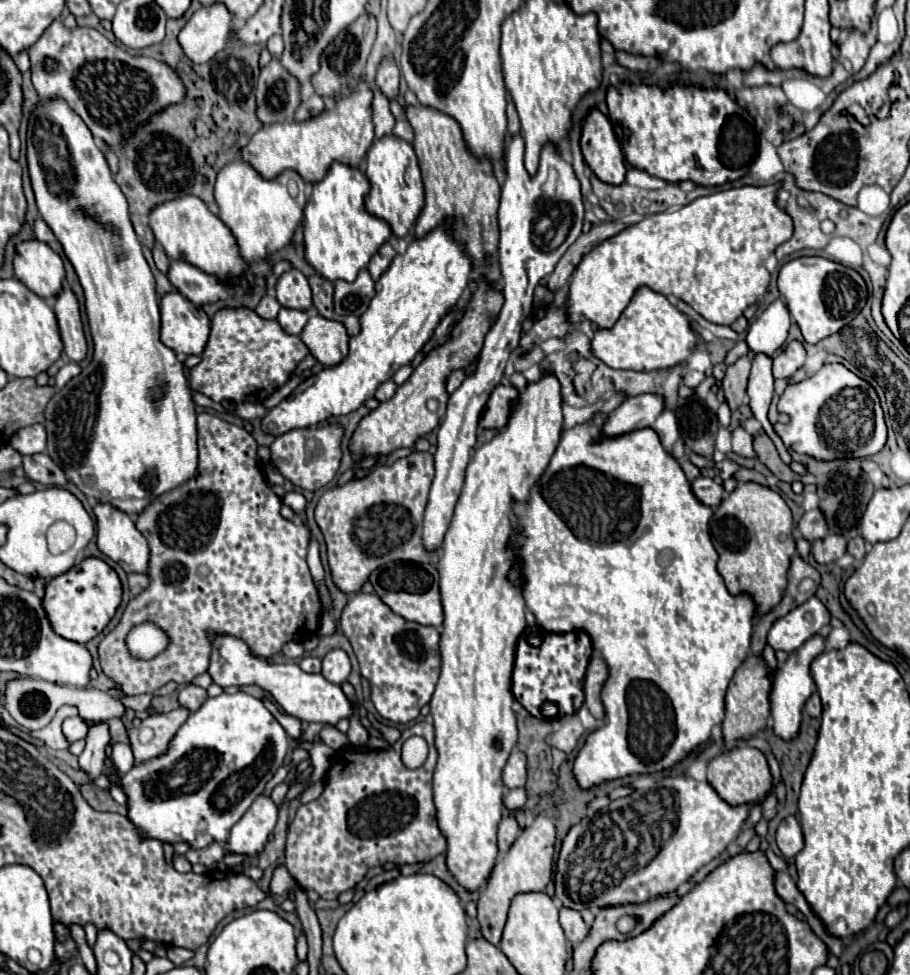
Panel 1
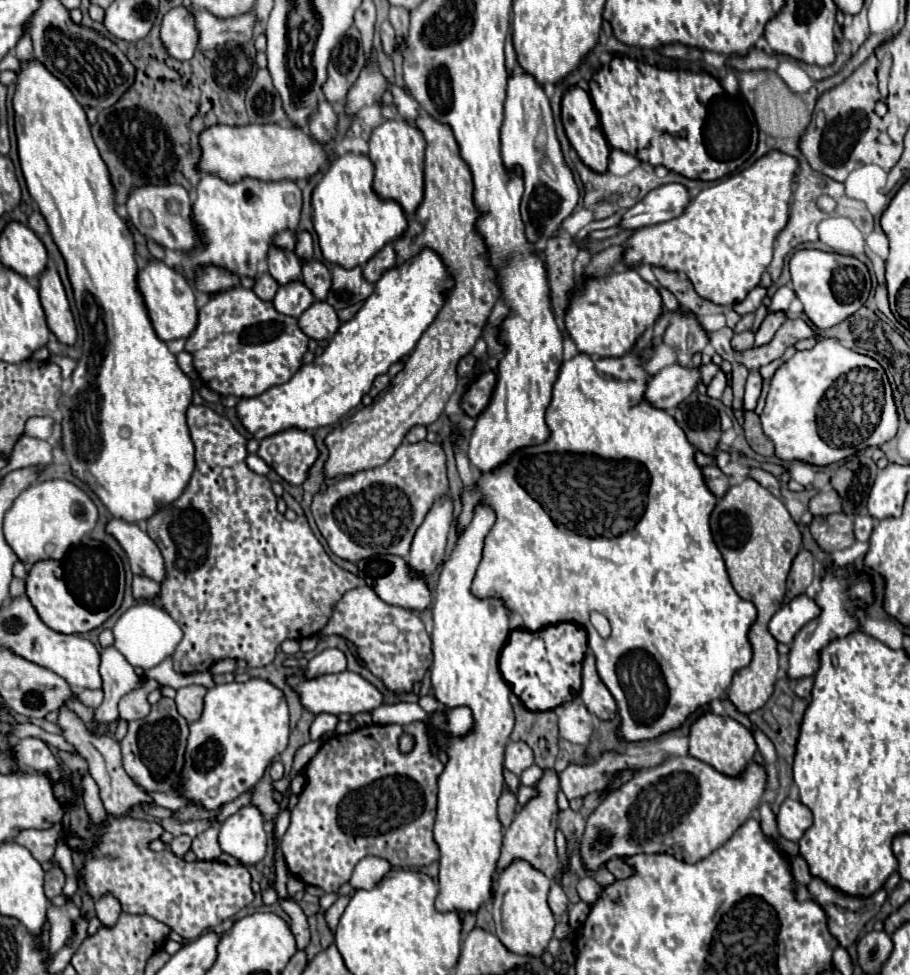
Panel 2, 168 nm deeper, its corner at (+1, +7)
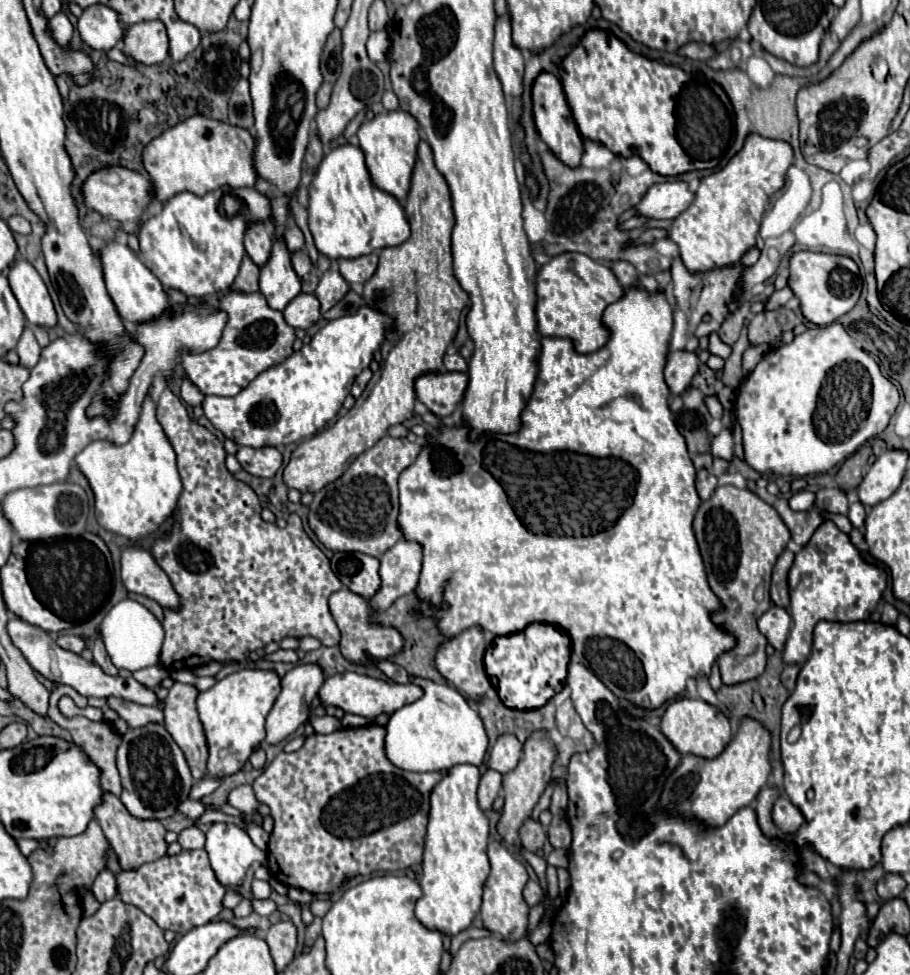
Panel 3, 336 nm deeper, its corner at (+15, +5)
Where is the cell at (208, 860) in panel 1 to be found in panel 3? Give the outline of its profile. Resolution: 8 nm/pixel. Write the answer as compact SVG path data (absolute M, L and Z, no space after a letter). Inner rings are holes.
M190 826L190 828L184 828L180 834L178 834L178 844L186 850L192 850L192 848L204 848L204 832L198 828L198 826Z

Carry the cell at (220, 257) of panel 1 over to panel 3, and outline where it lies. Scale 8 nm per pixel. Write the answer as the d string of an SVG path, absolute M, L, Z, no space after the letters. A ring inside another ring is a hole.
M106 166L102 170L92 172L84 184L82 184L82 196L84 196L84 204L92 210L96 210L98 214L102 214L104 218L112 218L118 220L126 232L136 232L140 222L142 222L142 214L146 212L146 208L152 202L152 184L146 176L128 170L124 166Z

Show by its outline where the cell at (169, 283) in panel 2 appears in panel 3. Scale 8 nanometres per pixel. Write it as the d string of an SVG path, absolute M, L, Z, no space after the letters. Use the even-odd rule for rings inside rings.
M108 242L96 254L98 254L98 260L102 264L106 290L110 294L114 306L116 306L116 312L120 314L120 318L124 322L138 324L138 322L158 318L170 306L168 294L164 292L160 280L144 266L140 256L134 254L128 246L118 244L118 242Z

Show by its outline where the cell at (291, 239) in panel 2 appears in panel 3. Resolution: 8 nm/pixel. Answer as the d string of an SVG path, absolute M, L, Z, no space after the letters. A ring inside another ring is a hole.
M298 226L288 228L288 232L284 234L284 240L286 240L286 246L288 246L290 252L304 248L304 234L302 234L302 230Z

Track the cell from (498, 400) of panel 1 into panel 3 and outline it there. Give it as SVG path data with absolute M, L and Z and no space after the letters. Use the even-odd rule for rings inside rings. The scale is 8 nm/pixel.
M426 372L416 378L416 398L438 418L450 416L464 396L468 376L462 372Z

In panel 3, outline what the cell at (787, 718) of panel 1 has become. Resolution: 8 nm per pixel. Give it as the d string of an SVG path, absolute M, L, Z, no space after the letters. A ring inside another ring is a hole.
M824 520L810 542L794 556L788 574L790 616L794 626L784 646L784 662L806 662L812 650L812 630L818 620L856 622L866 620L878 608L888 576L878 564L862 558L860 550L850 542L850 536L838 530L832 520Z

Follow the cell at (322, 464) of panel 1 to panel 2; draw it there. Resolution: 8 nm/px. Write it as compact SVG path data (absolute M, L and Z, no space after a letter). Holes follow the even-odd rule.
M288 428L260 442L258 456L290 484L304 484L320 452L310 432Z

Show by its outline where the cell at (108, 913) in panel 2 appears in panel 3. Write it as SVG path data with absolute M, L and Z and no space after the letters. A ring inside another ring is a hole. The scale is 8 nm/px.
M102 870L94 884L92 884L92 892L98 898L98 902L106 902L108 898L114 898L118 894L116 890L116 874L112 870Z

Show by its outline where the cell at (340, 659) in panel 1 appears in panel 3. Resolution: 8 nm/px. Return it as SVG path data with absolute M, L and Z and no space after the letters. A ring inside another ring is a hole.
M300 664L282 678L282 692L266 718L266 742L268 744L278 744L286 740L300 724L308 722L310 712L312 712L312 700L318 694L322 682L324 682L324 672L316 664Z

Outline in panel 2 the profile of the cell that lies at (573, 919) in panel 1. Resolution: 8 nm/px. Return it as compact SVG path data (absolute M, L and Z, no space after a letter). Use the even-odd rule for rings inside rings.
M552 884L552 888L550 888L550 896L548 896L548 904L550 904L550 910L554 912L556 918L560 918L560 916L568 910L570 902L568 902L564 890L562 890L558 884Z

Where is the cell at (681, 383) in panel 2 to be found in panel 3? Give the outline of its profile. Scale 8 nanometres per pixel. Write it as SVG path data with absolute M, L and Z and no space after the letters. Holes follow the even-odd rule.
M688 350L670 352L668 364L664 368L664 376L672 394L682 394L686 390L686 386L692 382L694 374L698 372L698 364L700 360L696 352L688 352Z

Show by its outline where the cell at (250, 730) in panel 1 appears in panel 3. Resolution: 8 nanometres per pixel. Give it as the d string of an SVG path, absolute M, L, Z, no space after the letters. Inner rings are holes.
M244 668L228 674L216 682L210 690L200 692L196 700L196 710L206 730L208 740L208 774L210 776L230 776L238 772L250 758L254 748L264 742L264 724L270 708L280 694L280 676L274 670Z

